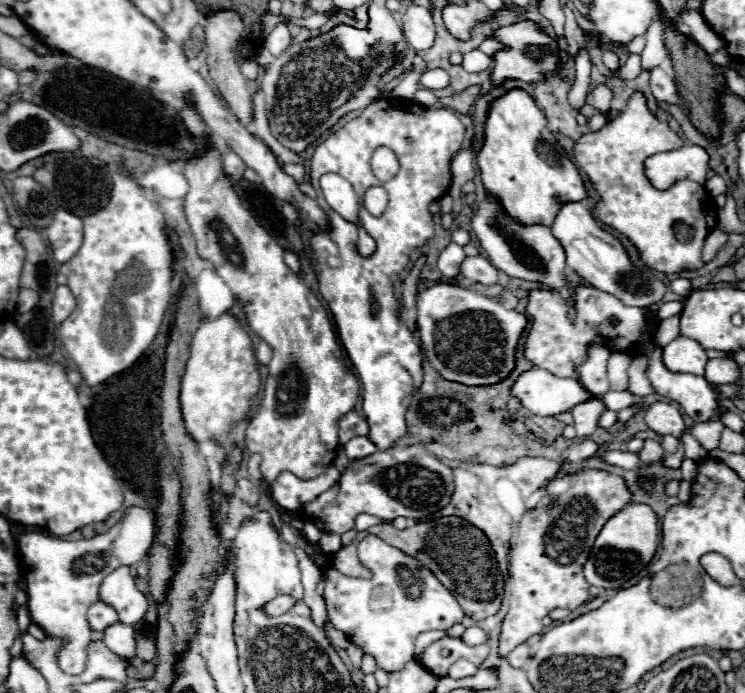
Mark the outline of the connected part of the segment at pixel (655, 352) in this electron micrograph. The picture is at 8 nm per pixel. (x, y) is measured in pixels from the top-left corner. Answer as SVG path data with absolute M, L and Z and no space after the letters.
M652 344L646 350L648 358L648 380L652 388L672 402L678 402L684 412L694 418L694 422L706 422L718 408L718 400L714 394L714 388L706 382L702 376L694 374L680 374L670 372L662 364L662 348L658 344Z

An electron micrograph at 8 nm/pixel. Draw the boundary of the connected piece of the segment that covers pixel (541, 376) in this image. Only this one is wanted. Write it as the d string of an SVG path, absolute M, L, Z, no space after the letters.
M542 368L524 372L514 384L514 396L536 416L556 416L596 398L574 378L556 378Z

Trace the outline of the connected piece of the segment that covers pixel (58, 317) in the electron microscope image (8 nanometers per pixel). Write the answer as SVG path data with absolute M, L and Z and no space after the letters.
M58 286L56 294L54 294L54 302L52 302L54 322L62 324L62 320L66 320L70 316L74 306L76 306L76 300L74 300L72 292L68 290L68 286Z

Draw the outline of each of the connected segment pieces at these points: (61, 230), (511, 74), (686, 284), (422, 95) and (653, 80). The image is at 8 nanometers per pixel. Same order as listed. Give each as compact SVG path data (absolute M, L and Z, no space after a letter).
M58 210L54 222L46 228L46 236L54 258L60 264L68 262L82 246L82 220L66 210Z
M520 20L510 26L502 26L494 32L494 38L508 46L506 50L498 50L494 54L494 76L492 76L492 86L498 86L504 78L520 78L528 84L538 84L546 82L552 76L560 72L560 46L558 40L550 34L546 34L540 24L534 20Z
M676 278L674 282L670 282L670 288L672 288L672 292L674 292L674 294L682 296L684 300L690 296L690 290L692 290L690 280L686 280L686 278Z
M420 88L420 90L416 90L416 94L414 94L414 98L412 98L414 102L418 102L420 106L424 106L424 108L430 108L430 106L434 106L434 102L438 102L438 98L430 92L430 90L426 90L426 88Z
M660 66L650 70L650 90L656 100L668 102L668 104L678 104L678 100L680 100L674 78L668 72L664 72Z

